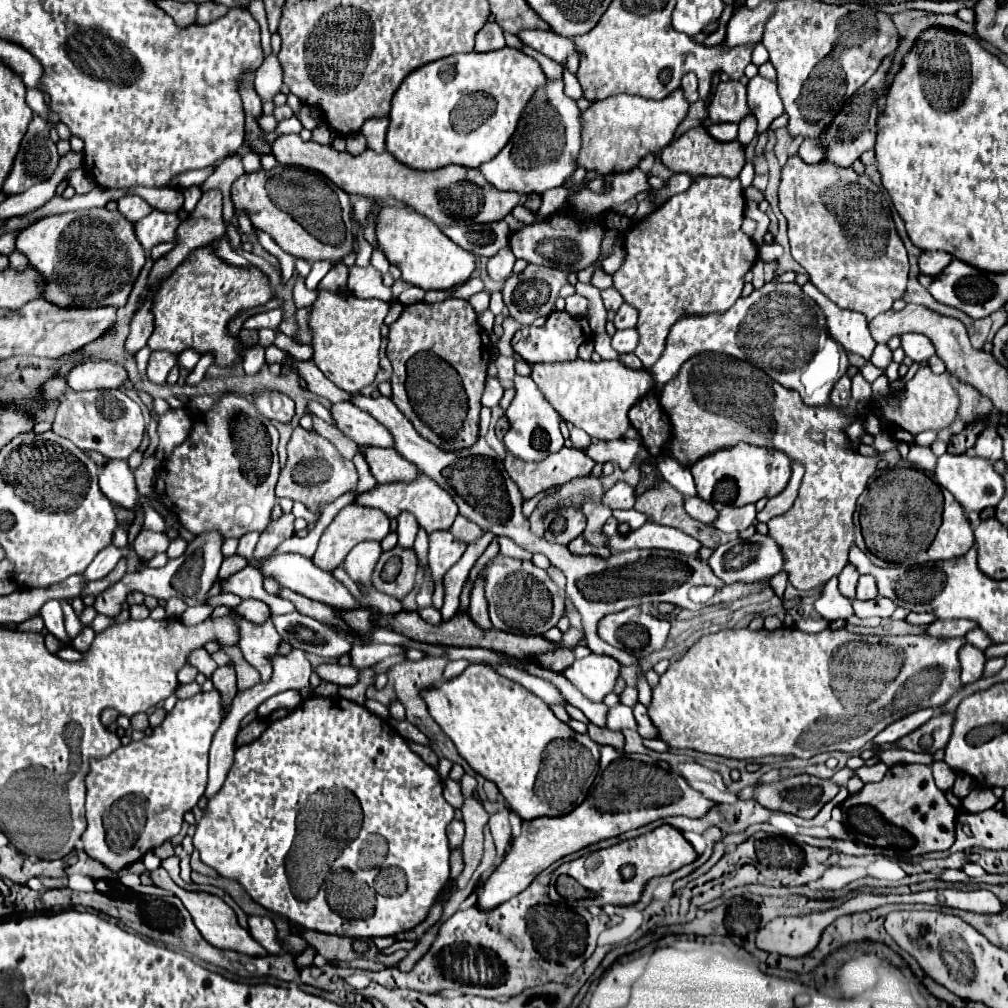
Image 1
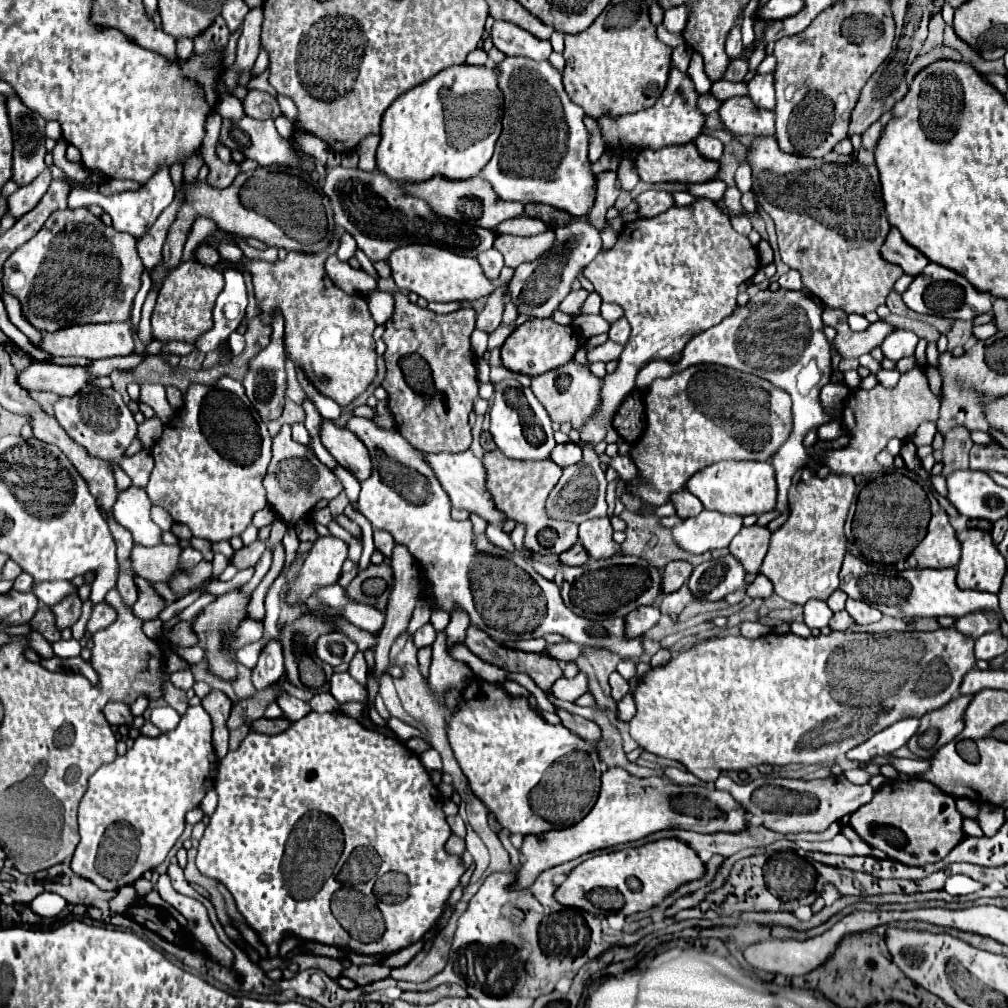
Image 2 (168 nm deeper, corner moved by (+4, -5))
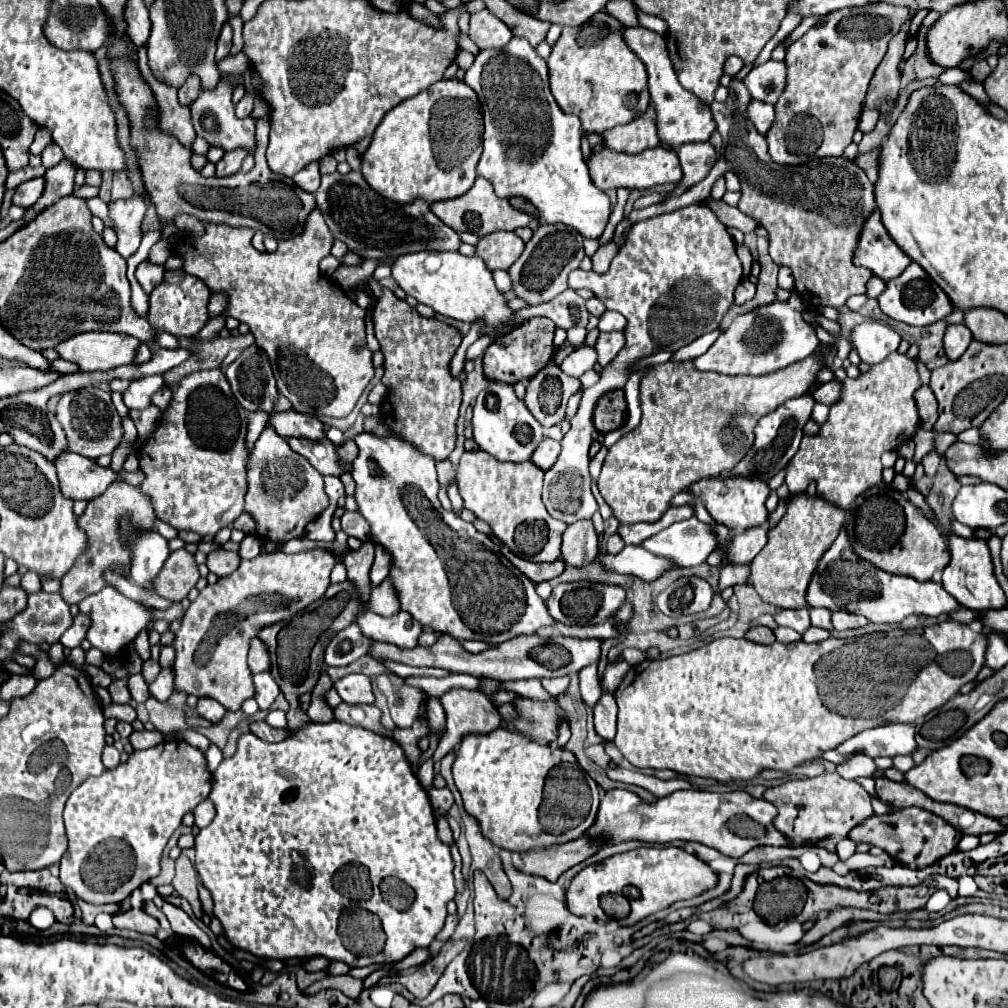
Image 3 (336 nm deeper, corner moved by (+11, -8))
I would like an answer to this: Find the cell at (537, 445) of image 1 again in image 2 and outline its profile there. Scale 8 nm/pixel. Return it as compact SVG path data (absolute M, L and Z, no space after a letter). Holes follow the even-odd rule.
M504 378L494 384L494 400L490 404L490 434L496 446L508 456L518 460L544 460L550 456L554 442L552 420L542 408L538 398L534 398L530 388L524 388L516 378Z

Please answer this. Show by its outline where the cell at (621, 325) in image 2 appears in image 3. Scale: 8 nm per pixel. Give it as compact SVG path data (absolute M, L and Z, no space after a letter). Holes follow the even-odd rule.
M611 331L611 333L601 333L597 343L595 343L595 349L597 349L597 363L601 367L605 367L625 345L625 337L621 331Z

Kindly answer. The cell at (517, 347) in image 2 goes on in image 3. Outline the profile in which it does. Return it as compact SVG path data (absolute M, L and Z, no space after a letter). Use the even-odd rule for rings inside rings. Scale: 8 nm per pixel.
M533 317L531 321L519 325L505 337L499 337L493 345L487 347L483 355L485 377L491 381L503 381L503 383L517 383L523 379L531 379L553 359L555 355L553 335L555 335L555 323L551 323L551 319Z

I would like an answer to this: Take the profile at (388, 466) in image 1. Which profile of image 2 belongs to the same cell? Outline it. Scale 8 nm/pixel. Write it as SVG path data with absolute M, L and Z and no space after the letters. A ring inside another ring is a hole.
M322 420L320 424L320 440L324 448L336 458L340 466L344 466L356 480L366 480L370 476L370 454L366 446L350 432L344 428L334 426L330 420Z

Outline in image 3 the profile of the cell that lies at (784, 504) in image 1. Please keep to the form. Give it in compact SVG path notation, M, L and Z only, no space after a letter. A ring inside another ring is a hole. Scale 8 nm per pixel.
M791 291L791 297L787 301L773 301L749 313L743 313L735 317L729 329L721 333L709 351L701 357L695 357L693 363L701 371L715 371L723 375L767 375L791 363L803 361L819 347L815 329L803 319L805 311L807 307L799 295Z

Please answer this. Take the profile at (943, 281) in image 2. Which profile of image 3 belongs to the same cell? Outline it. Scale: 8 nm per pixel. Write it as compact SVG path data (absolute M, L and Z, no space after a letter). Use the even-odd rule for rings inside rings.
M911 263L897 279L887 281L887 289L879 295L877 301L881 311L891 319L897 319L909 325L921 325L921 327L931 325L939 319L945 319L955 311L955 305L951 303L951 299L947 299L947 293L917 263Z

